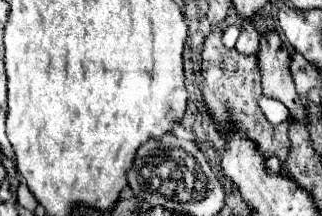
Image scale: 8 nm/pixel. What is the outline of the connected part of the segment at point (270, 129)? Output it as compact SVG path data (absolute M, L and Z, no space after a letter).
M214 28L208 38L204 40L204 52L202 52L202 92L206 98L206 106L210 110L210 116L218 124L234 122L238 128L246 130L246 134L258 144L258 150L270 158L278 156L282 160L282 170L284 170L284 160L288 156L290 140L288 140L288 126L290 122L282 124L270 124L260 110L260 96L262 96L262 86L260 86L260 68L258 68L258 56L244 56L238 54L234 48L226 48L222 44L222 30Z

